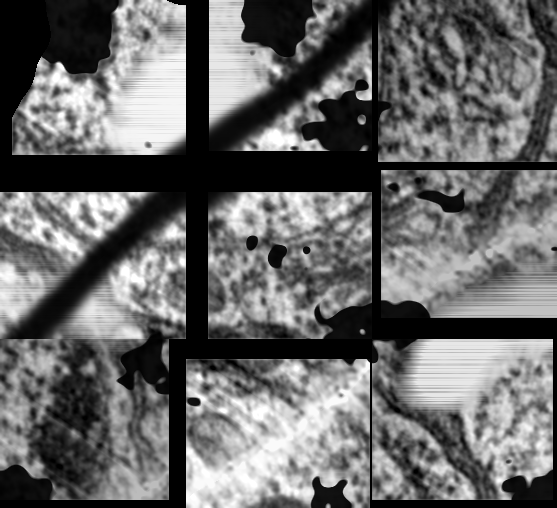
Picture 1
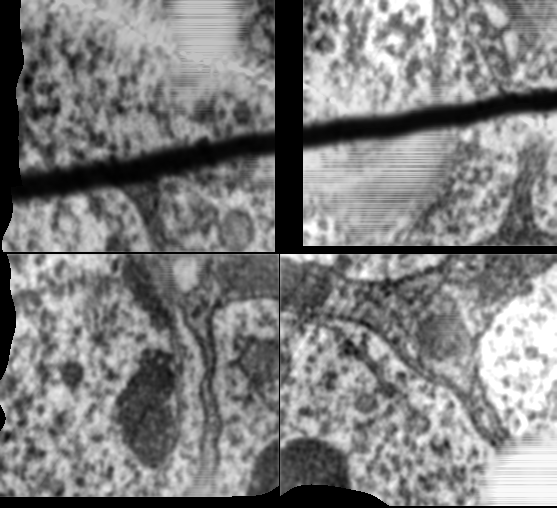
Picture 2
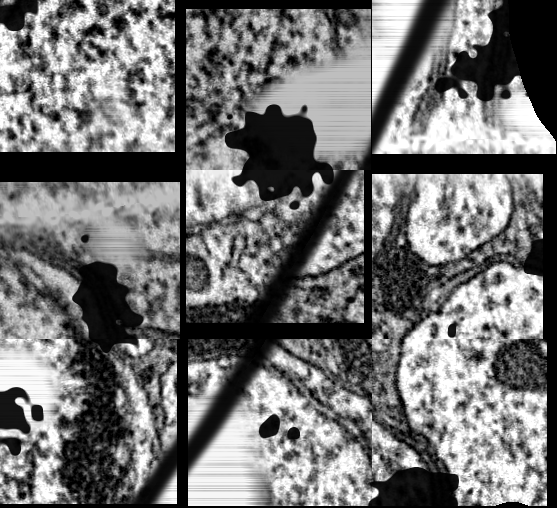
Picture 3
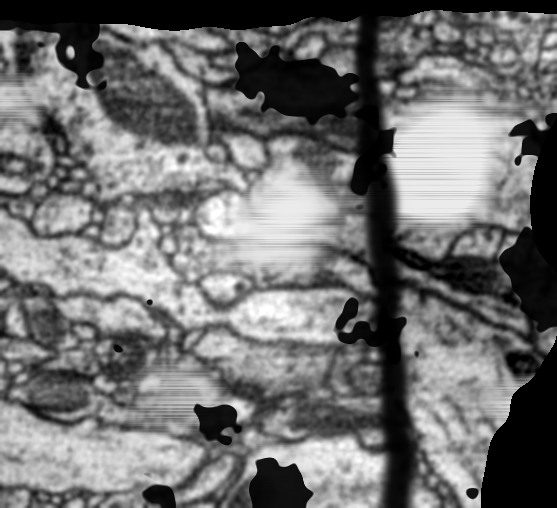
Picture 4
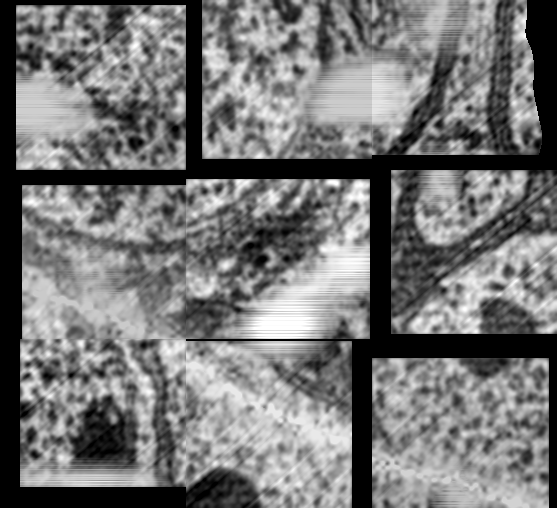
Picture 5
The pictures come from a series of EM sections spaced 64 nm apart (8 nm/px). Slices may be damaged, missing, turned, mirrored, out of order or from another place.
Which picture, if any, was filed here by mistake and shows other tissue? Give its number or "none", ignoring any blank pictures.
4

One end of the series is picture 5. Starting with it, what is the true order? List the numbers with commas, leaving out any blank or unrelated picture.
5, 2, 1, 3

